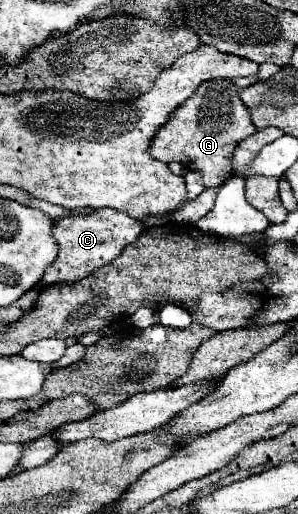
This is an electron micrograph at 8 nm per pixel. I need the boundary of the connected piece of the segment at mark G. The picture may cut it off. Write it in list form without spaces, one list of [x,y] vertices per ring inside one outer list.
[[[227,78],[201,82],[199,90],[187,102],[183,102],[171,118],[167,118],[165,126],[161,126],[151,140],[149,154],[161,162],[179,162],[189,170],[201,170],[203,182],[207,188],[221,186],[227,178],[231,178],[231,154],[235,146],[255,134],[257,128],[251,122],[251,114],[243,100],[239,98],[237,86]]]

